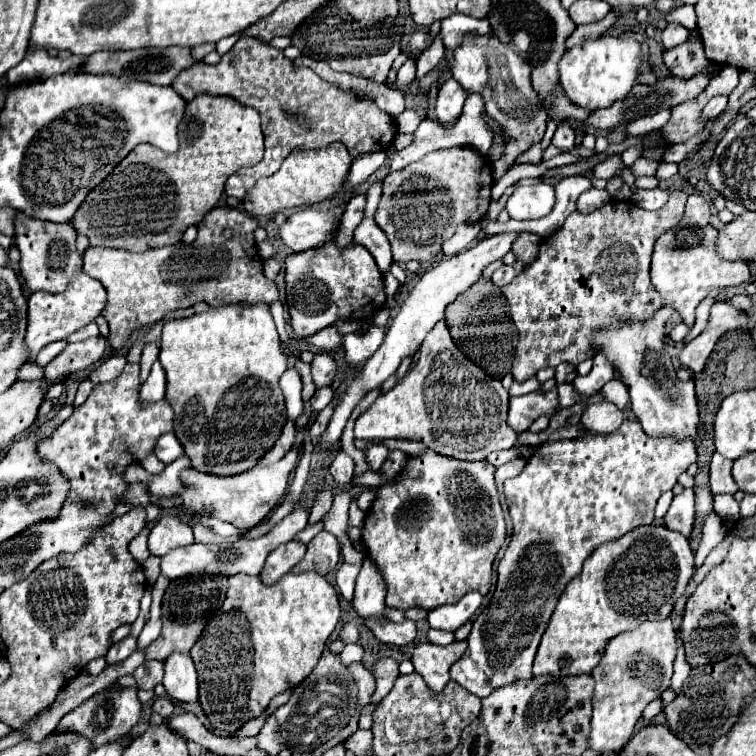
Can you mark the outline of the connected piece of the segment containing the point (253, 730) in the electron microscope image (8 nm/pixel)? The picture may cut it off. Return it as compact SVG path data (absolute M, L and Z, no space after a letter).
M267 708L256 718L248 721L240 730L231 734L232 737L252 737L256 736L263 726L267 714Z

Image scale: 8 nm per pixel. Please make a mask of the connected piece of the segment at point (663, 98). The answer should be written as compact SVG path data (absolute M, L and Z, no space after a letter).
M708 63L708 67L704 67L700 73L696 73L694 77L690 79L680 79L680 77L674 77L674 75L668 75L664 79L658 79L654 85L636 85L632 87L632 91L628 93L626 99L622 99L620 103L614 103L612 107L606 107L606 109L600 109L600 111L594 111L588 119L586 119L586 125L588 127L594 127L594 129L614 129L618 125L626 125L642 115L654 115L662 109L672 109L688 99L694 99L698 97L706 85L710 83L710 77L714 73L720 71L720 65L714 65L714 63Z

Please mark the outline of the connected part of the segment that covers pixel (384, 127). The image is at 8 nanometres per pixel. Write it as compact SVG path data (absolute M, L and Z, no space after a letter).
M242 37L218 65L198 63L178 75L172 85L186 101L196 95L228 95L242 105L254 107L262 117L262 133L266 137L266 153L256 167L244 167L226 181L226 195L244 199L246 191L260 177L272 175L282 161L296 149L322 149L330 143L344 143L350 157L386 151L396 137L396 119L384 115L376 103L356 91L342 91L320 79L310 69L296 69L280 49L268 47L254 37Z

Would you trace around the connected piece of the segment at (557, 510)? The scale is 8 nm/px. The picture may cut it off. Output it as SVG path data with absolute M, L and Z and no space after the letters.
M626 419L622 427L610 435L586 431L584 437L574 441L542 443L526 461L524 471L504 483L506 505L514 527L512 539L498 563L498 585L492 601L474 621L472 633L468 635L468 649L462 659L452 665L450 677L480 699L518 679L532 679L532 661L538 643L564 587L580 575L584 561L600 543L616 541L640 525L652 525L656 501L664 491L670 491L676 485L678 475L682 475L694 461L694 443L652 439L634 419Z

